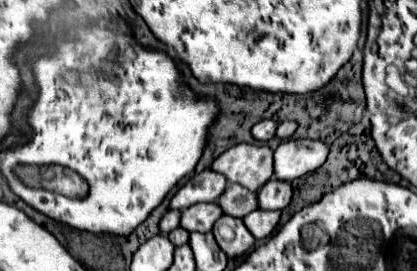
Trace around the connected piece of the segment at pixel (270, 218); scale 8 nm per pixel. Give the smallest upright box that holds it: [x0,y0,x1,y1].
[243,210,281,240]

